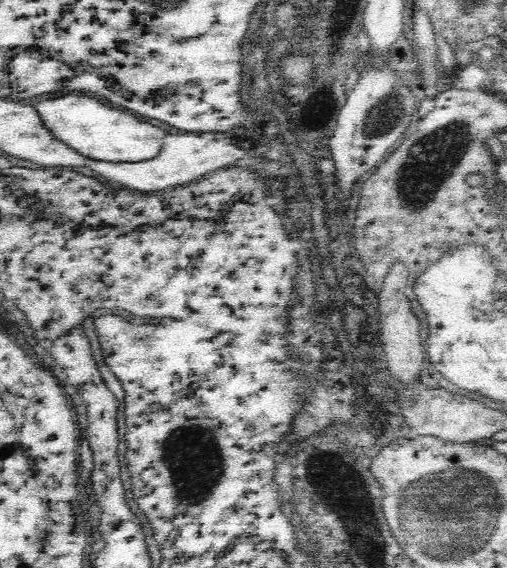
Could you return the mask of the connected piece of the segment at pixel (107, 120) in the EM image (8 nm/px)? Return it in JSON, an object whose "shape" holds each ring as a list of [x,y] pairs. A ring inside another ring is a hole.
{"shape":[[[68,94],[64,98],[56,100],[44,100],[44,102],[32,102],[44,127],[64,142],[68,148],[72,148],[78,154],[84,154],[92,160],[102,162],[142,162],[156,156],[162,148],[162,140],[166,136],[164,130],[140,122],[136,116],[108,108],[94,98],[86,96],[74,96]]]}

